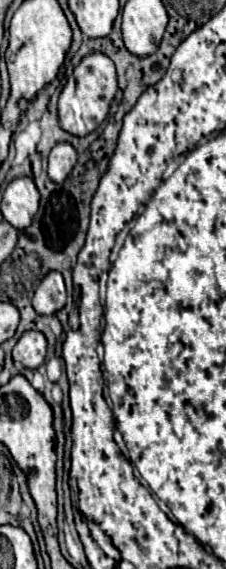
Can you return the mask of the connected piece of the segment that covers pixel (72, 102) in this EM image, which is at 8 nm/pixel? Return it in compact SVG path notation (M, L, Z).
M102 52L86 54L80 60L80 64L74 66L72 76L68 78L68 82L64 84L64 88L60 92L60 98L58 98L60 126L74 136L90 134L108 116L108 110L110 110L116 90L118 90L118 82L116 82L114 62Z

